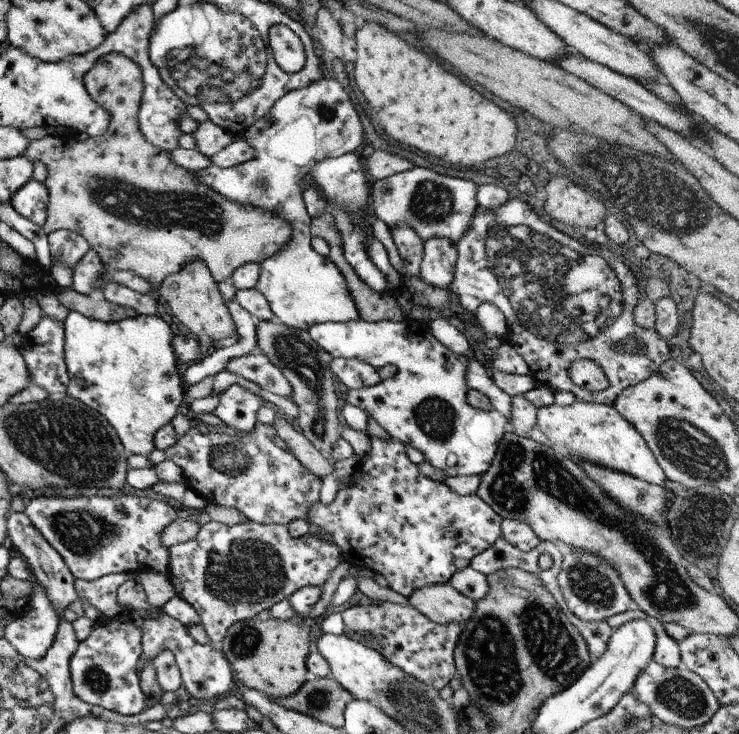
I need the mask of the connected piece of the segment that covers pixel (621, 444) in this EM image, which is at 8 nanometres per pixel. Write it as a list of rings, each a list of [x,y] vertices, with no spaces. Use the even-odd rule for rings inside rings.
[[[576,400],[569,406],[559,406],[554,402],[536,408],[536,427],[544,437],[559,444],[563,452],[573,459],[617,469],[649,484],[662,486],[665,482],[665,476],[643,437],[632,424],[619,416],[613,405],[580,403]]]

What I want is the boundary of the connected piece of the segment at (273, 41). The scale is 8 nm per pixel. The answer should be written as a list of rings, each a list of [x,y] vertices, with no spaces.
[[[284,24],[274,25],[268,31],[268,48],[276,65],[286,73],[303,68],[306,54],[300,38]]]

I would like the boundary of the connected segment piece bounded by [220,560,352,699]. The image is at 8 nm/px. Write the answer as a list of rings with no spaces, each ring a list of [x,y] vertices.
[[[341,560],[333,570],[330,570],[327,580],[321,586],[323,594],[316,603],[316,608],[312,608],[306,615],[307,621],[291,623],[275,620],[269,616],[255,615],[253,618],[229,625],[225,636],[221,639],[220,651],[231,665],[240,685],[262,692],[272,699],[283,698],[299,690],[299,687],[306,681],[307,669],[304,662],[308,648],[312,644],[309,634],[311,634],[313,618],[318,615],[318,611],[322,611],[327,604],[330,604],[337,583],[347,576],[351,565]]]

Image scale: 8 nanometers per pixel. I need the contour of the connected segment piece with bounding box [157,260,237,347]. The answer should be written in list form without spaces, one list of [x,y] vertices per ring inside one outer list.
[[[187,261],[187,264],[184,264],[177,272],[168,274],[160,280],[157,292],[159,301],[165,302],[173,316],[193,335],[209,336],[216,347],[235,342],[237,334],[234,332],[235,327],[225,306],[225,300],[203,262]]]

